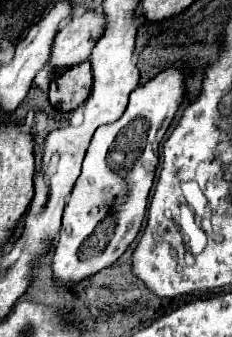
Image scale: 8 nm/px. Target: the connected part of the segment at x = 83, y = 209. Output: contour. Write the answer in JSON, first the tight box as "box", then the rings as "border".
{"box":[52,64,190,282],"border":[[[182,64],[166,68],[130,94],[128,108],[116,122],[94,132],[82,174],[64,208],[62,230],[52,258],[54,282],[82,282],[94,276],[112,266],[138,236],[158,166],[160,142],[180,108],[188,76],[190,70]]]}

